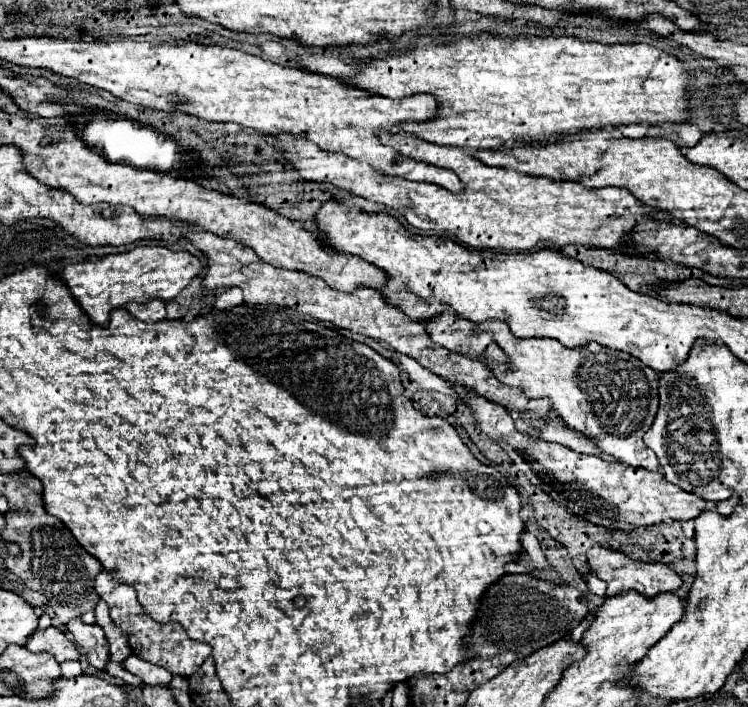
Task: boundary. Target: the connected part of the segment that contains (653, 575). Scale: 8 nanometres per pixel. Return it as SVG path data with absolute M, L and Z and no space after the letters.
M594 545L588 549L586 553L588 557L588 565L590 569L602 579L606 581L608 589L606 589L606 595L618 595L622 591L628 591L628 589L636 589L640 591L642 595L658 595L662 591L676 591L680 585L682 585L682 579L676 571L672 571L668 565L664 563L644 563L644 561L634 561L618 551L612 551L612 549L606 549L602 545Z

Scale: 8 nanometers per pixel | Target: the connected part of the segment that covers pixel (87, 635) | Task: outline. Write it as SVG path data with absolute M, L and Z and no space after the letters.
M74 619L66 625L70 635L74 637L74 643L82 649L88 663L96 669L104 669L108 661L108 641L100 625L86 625L80 619Z

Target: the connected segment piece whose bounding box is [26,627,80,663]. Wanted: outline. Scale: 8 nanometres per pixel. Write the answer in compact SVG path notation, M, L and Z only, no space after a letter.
M56 627L48 629L36 629L30 635L30 641L26 643L28 649L32 651L46 651L56 657L56 661L66 661L66 659L78 659L80 653L76 645L68 639L68 635Z

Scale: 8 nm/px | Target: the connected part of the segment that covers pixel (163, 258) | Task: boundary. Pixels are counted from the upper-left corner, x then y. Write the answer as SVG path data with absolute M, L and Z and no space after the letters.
M138 245L132 251L108 255L96 261L66 265L60 279L70 287L72 297L86 311L92 323L106 327L110 311L130 301L146 303L148 299L174 299L194 277L202 273L202 261L188 251L170 251L162 245Z

